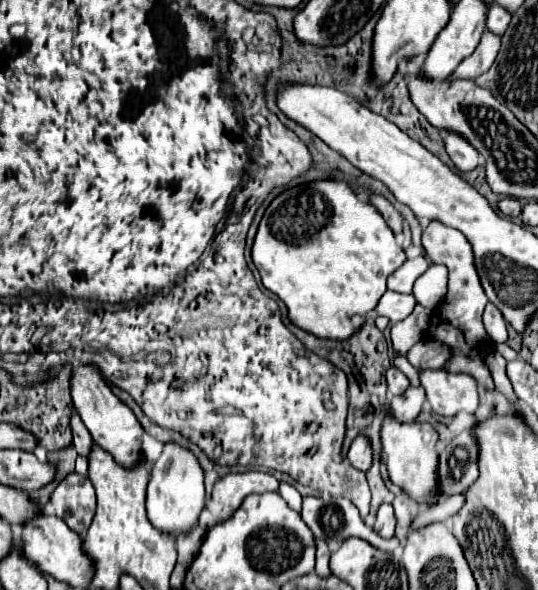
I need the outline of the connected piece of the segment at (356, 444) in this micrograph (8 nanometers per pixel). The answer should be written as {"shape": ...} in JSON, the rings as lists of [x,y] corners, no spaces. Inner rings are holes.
{"shape":[[[358,435],[352,441],[350,451],[348,451],[348,459],[356,469],[362,469],[362,471],[370,469],[370,465],[372,465],[372,445],[370,445],[370,439],[366,435]]]}

